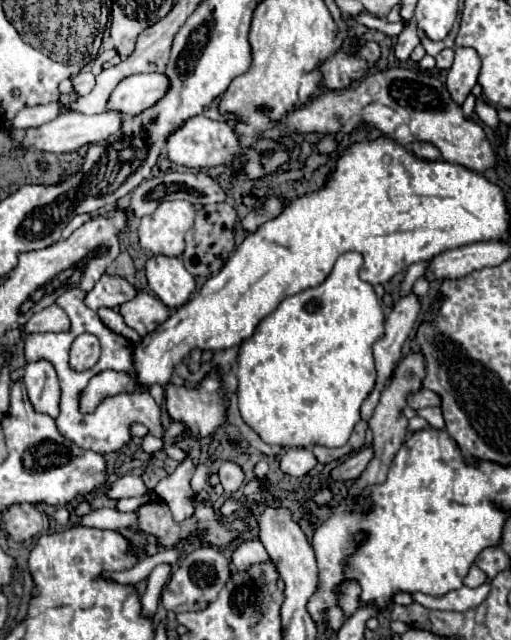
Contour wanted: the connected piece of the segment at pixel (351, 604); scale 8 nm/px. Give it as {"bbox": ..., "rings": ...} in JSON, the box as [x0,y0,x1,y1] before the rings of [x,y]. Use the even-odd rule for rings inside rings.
{"bbox":[338,583,360,617],"rings":[[[346,583],[346,587],[340,587],[338,591],[338,601],[340,601],[340,607],[346,611],[346,615],[350,617],[358,607],[358,595],[360,595],[360,587],[356,583]]]}

